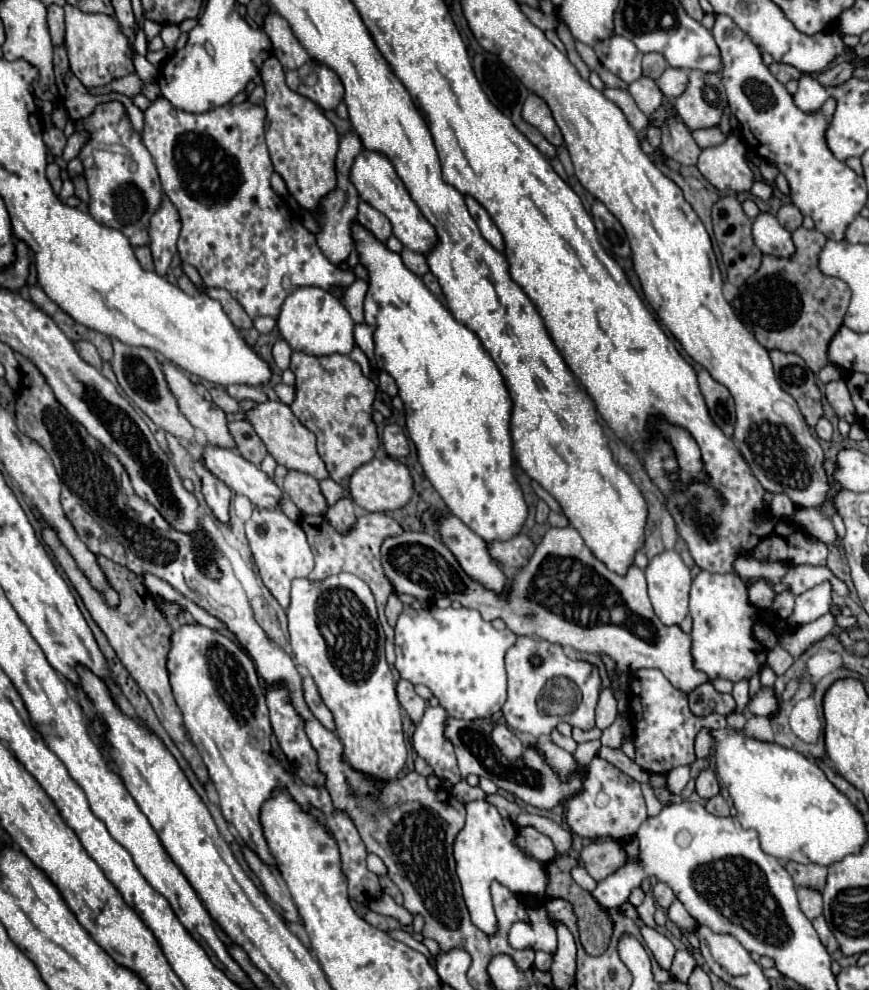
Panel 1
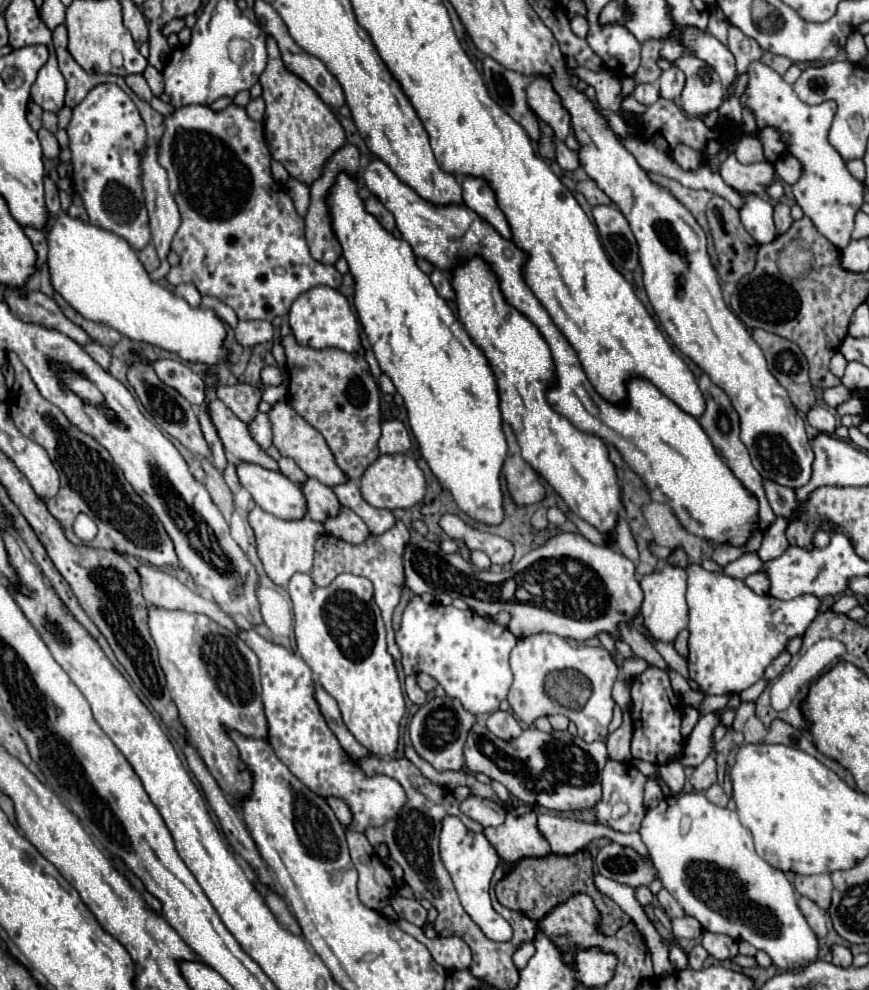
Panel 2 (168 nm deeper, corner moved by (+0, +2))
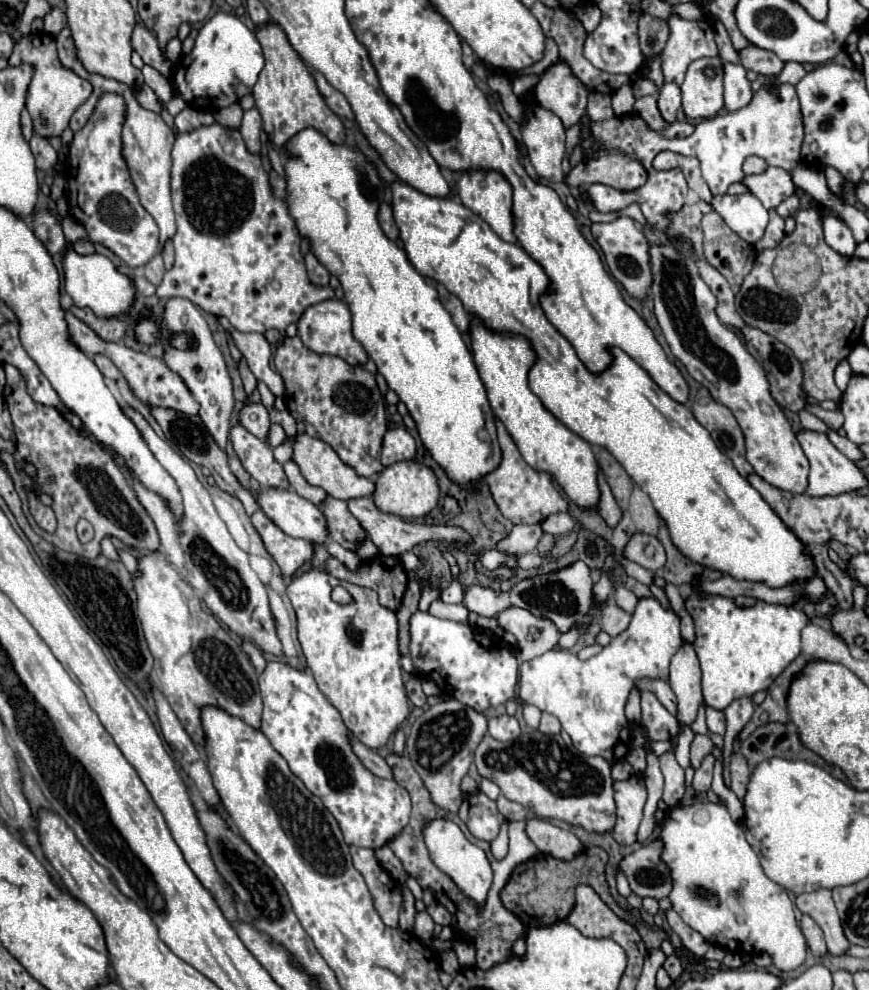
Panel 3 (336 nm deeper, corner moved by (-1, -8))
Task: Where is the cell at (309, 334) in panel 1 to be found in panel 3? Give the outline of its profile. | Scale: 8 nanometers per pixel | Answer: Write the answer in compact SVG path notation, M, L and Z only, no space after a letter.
M327 299L317 305L311 305L299 319L299 337L305 347L309 347L315 353L327 353L327 355L337 355L345 359L349 365L365 365L367 363L367 353L359 341L351 335L351 313L349 307L343 301L337 299Z

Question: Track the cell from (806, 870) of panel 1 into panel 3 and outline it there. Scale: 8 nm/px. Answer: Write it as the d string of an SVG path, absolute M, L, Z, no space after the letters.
M819 889L813 893L803 893L797 895L797 907L801 913L809 915L821 929L827 941L827 953L829 955L845 955L849 949L849 941L843 933L835 903L831 899L831 891L829 889Z

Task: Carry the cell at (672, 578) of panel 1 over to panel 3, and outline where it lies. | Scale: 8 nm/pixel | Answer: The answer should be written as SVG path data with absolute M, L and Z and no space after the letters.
M641 599L635 607L635 613L631 617L629 627L611 639L609 645L603 647L601 653L595 657L581 661L577 655L563 651L563 649L551 649L543 653L541 657L535 657L531 661L521 663L521 689L519 697L523 703L537 705L541 711L547 711L555 715L563 727L563 731L569 733L573 745L587 757L601 755L611 765L615 763L615 745L617 743L629 743L631 731L629 721L625 717L625 703L629 699L631 689L639 679L663 679L669 677L669 661L683 645L681 633L679 633L679 617L671 609L663 609L659 601L655 599Z

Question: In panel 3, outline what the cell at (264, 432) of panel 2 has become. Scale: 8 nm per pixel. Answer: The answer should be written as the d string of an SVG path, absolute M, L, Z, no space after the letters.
M271 425L271 429L269 429L269 445L271 445L271 447L277 447L277 445L281 445L285 439L287 439L287 435L285 435L283 427L281 427L281 425Z

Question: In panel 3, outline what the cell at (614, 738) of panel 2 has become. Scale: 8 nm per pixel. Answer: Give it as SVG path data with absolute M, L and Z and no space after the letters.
M621 759L613 765L613 779L615 781L625 781L633 775L633 767L627 763L627 759Z

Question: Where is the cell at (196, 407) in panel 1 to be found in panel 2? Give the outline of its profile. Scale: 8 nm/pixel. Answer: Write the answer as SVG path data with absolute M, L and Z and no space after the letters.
M212 399L208 403L208 415L210 415L210 421L214 423L214 427L218 431L218 437L224 445L224 451L228 455L236 457L236 461L256 463L264 469L272 469L272 471L278 469L276 461L270 459L258 447L258 443L248 435L246 423L236 419L236 415L220 399Z

